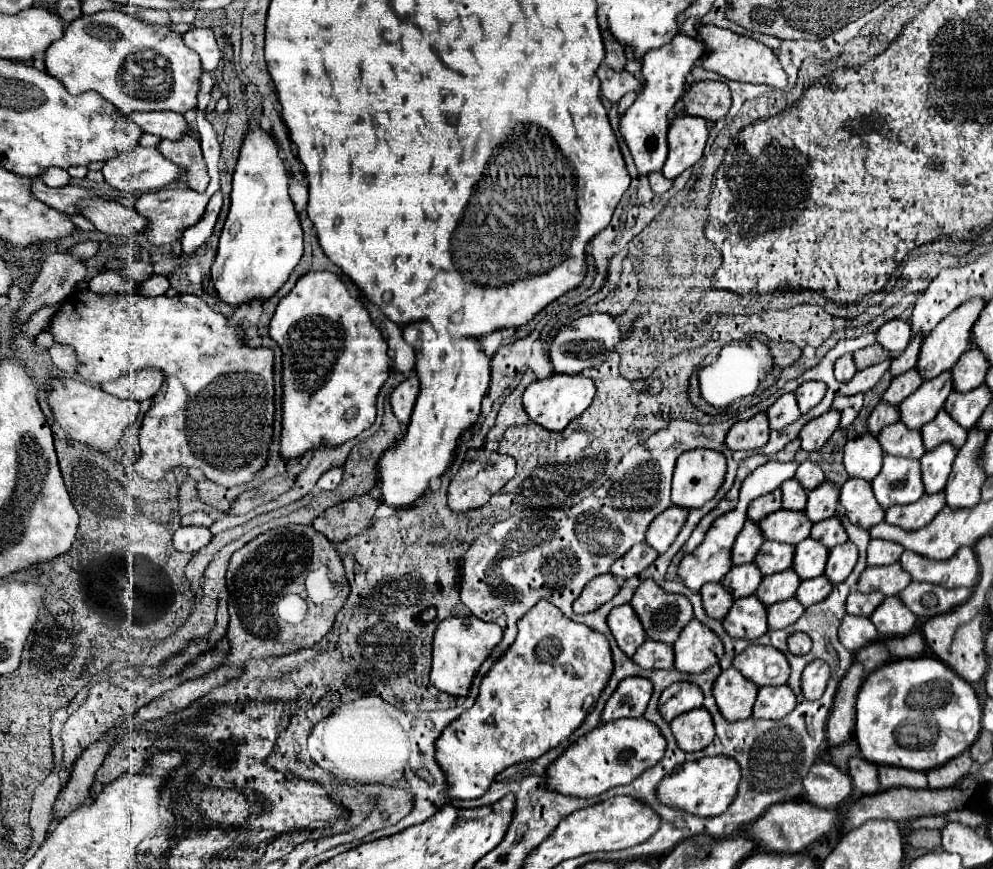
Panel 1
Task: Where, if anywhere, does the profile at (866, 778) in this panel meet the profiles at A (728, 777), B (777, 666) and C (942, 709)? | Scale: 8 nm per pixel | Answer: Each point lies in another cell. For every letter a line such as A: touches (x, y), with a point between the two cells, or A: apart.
A: apart
B: apart
C: touches (867, 760)

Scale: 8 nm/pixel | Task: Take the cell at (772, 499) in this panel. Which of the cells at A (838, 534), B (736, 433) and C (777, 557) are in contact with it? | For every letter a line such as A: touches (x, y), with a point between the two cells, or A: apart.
A: apart
B: apart
C: apart

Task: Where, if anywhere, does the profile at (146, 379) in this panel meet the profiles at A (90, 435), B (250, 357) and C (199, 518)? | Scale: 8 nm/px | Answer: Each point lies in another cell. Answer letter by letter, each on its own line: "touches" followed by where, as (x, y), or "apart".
A: touches (118, 397)
B: touches (139, 370)
C: apart

